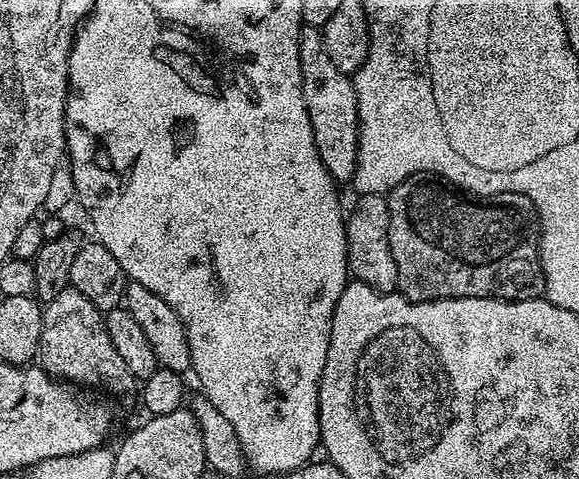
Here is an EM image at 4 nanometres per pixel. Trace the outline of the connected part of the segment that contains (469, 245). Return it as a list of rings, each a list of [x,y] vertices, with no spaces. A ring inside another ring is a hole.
[[[416,173],[399,183],[387,194],[389,202],[389,242],[391,255],[395,255],[397,289],[408,301],[445,301],[448,297],[496,297],[499,301],[532,301],[545,292],[545,276],[541,273],[539,222],[537,208],[522,193],[471,193],[451,184],[438,173]]]

